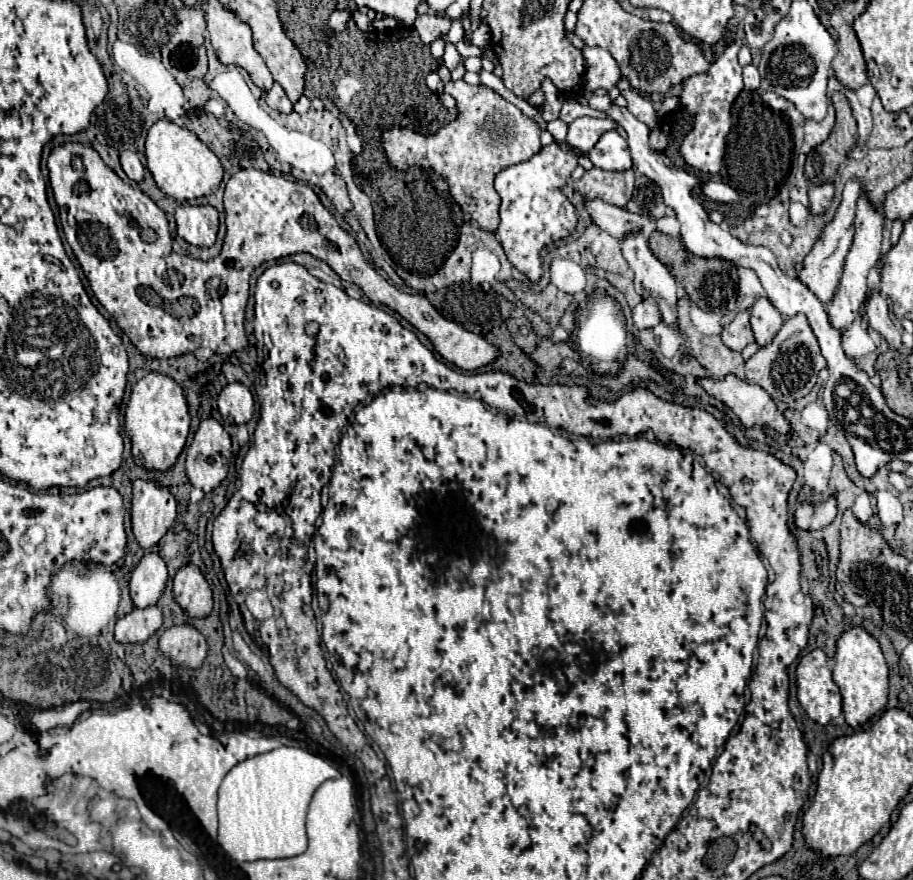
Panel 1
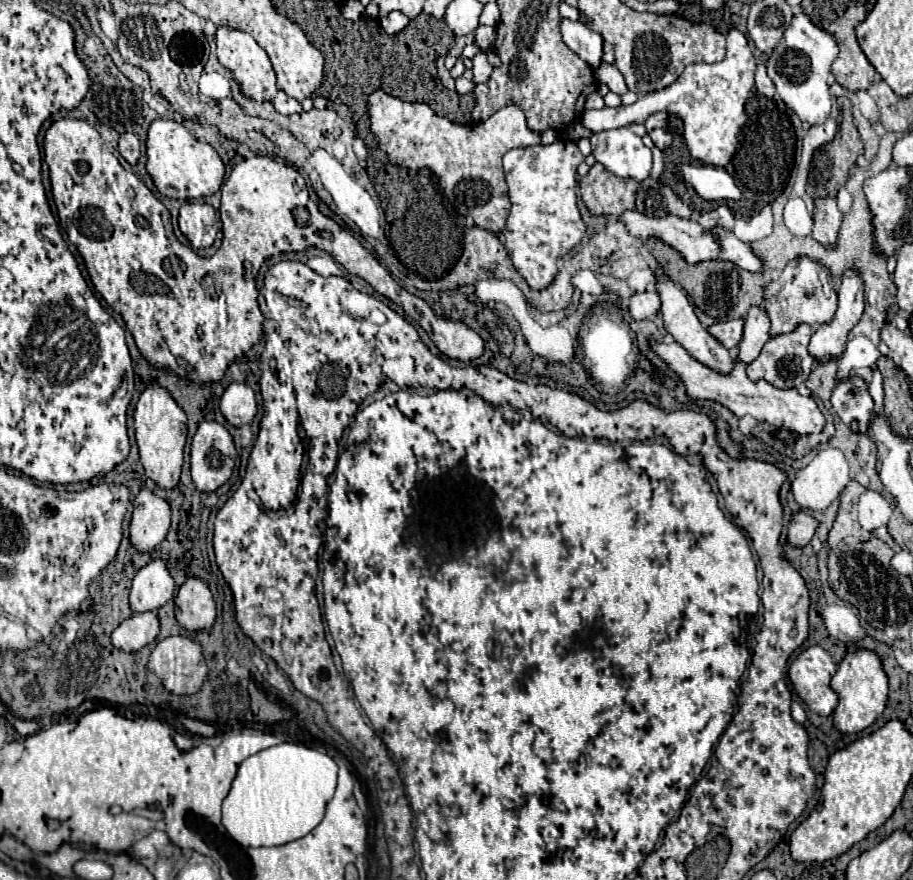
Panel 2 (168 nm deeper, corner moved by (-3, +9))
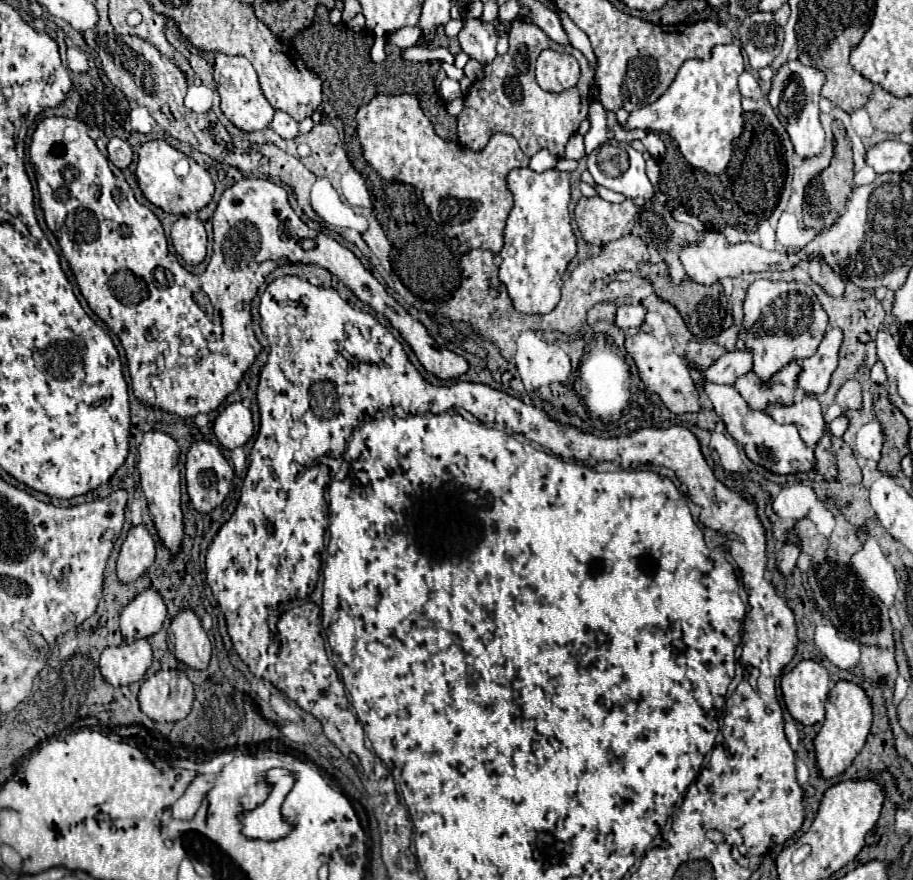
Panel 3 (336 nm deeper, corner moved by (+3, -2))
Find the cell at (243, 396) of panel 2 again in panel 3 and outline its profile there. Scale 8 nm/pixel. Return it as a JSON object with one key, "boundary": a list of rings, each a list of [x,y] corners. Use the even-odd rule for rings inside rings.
{"boundary":[[[243,403],[227,405],[215,419],[213,431],[215,431],[217,441],[227,449],[245,445],[253,435],[251,411]]]}

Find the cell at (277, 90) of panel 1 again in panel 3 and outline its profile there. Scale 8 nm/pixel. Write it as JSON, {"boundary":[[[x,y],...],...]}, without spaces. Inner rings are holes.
{"boundary":[[[275,111],[275,117],[273,117],[273,123],[271,123],[271,129],[281,135],[283,139],[293,139],[299,135],[299,125],[295,119],[291,119],[287,113],[283,111]]]}

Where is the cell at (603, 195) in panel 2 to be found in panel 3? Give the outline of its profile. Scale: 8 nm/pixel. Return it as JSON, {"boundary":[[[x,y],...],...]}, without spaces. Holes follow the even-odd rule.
{"boundary":[[[581,197],[575,207],[575,221],[583,239],[591,245],[605,245],[625,237],[635,227],[637,207],[631,199],[625,203],[609,203],[601,197]]]}

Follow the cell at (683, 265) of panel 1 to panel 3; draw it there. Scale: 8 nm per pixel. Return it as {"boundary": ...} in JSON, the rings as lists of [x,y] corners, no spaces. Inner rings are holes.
{"boundary":[[[659,261],[659,263],[641,263],[639,273],[643,279],[647,279],[653,285],[653,291],[657,293],[657,297],[661,301],[671,303],[679,315],[683,317],[687,329],[699,337],[699,339],[709,339],[709,337],[717,337],[721,333],[721,325],[725,319],[725,311],[719,307],[719,295],[721,295],[721,283],[715,285],[701,285],[695,281],[683,281],[681,285],[673,285],[669,273],[667,273],[667,263]]]}

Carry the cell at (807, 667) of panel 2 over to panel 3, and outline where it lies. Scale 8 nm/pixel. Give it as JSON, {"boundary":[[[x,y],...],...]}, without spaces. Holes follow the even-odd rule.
{"boundary":[[[801,661],[781,679],[783,701],[791,717],[803,725],[823,723],[829,675],[817,661]]]}

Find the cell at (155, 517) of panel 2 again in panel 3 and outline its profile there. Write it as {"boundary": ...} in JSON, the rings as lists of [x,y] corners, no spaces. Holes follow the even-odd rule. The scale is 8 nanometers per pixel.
{"boundary":[[[139,525],[133,527],[121,547],[117,559],[117,577],[121,583],[133,583],[139,579],[155,559],[155,541],[149,531]]]}

